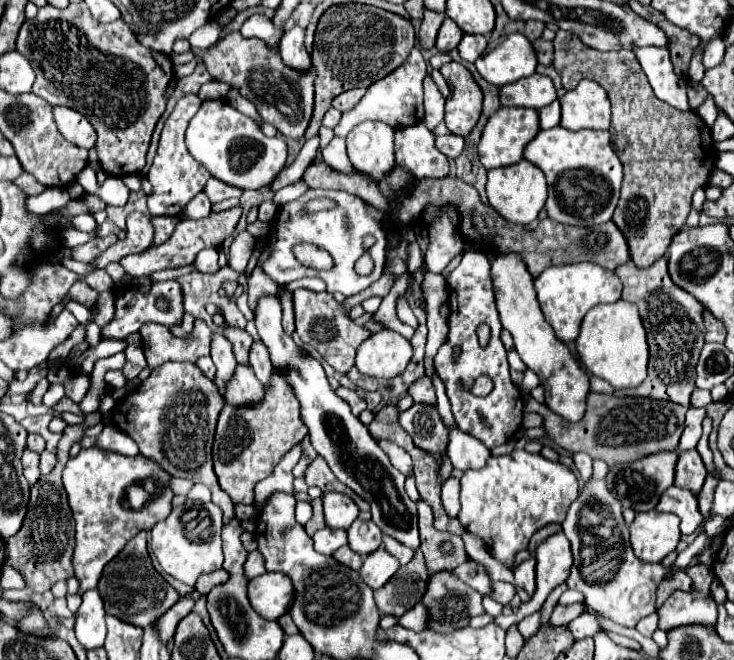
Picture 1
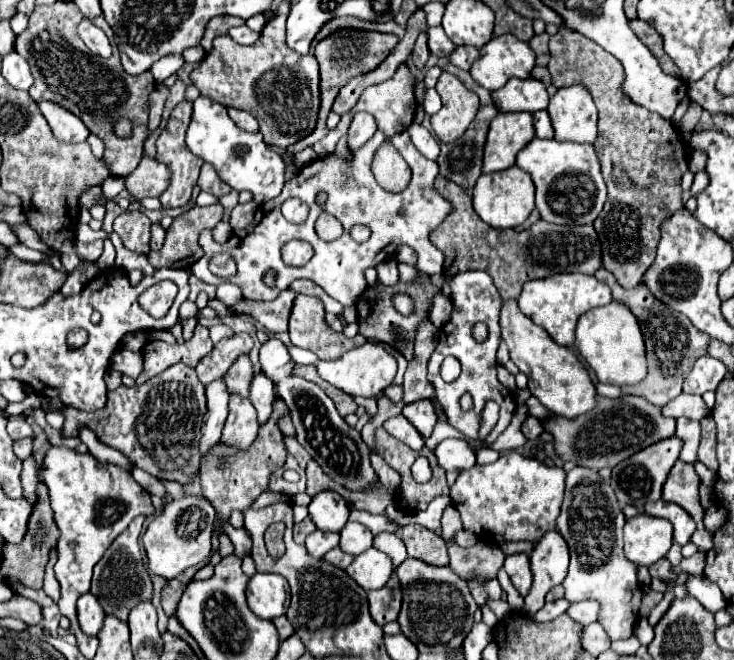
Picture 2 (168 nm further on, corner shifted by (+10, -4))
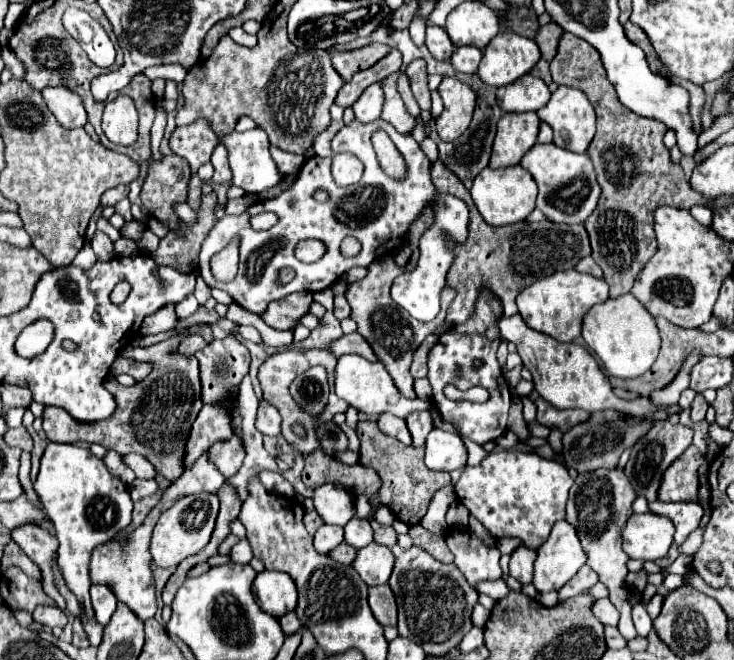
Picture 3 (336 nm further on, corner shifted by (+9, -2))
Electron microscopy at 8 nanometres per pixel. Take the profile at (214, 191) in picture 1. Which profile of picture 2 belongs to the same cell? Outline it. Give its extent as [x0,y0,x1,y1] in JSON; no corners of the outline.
[197,163,231,197]

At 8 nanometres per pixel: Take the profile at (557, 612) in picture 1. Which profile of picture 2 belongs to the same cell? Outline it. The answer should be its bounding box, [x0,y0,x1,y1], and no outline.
[567,601,601,625]

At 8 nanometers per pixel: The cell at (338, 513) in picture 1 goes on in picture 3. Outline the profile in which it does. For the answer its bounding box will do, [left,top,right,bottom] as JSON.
[314,485,354,527]

